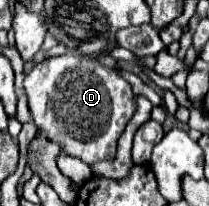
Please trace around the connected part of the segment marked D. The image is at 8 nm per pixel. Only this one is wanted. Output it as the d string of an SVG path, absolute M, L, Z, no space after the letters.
M61 54L35 64L25 74L23 86L35 124L61 144L65 154L81 158L89 166L115 156L117 138L135 114L131 86L115 70L85 56Z

